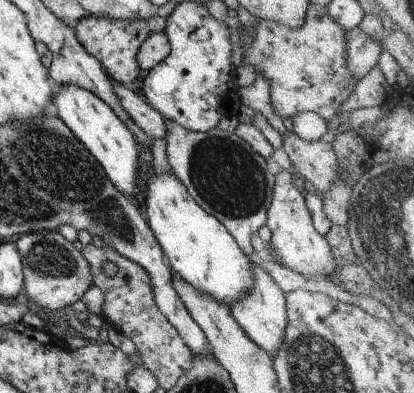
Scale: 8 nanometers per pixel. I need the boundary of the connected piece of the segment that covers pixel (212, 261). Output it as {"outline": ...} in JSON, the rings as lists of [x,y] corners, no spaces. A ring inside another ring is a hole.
{"outline":[[[148,172],[145,199],[142,207],[144,218],[155,240],[161,248],[166,266],[169,266],[181,280],[185,280],[199,294],[213,298],[227,308],[231,302],[245,298],[253,276],[251,261],[225,228],[213,216],[206,214],[185,191],[181,182],[167,172]]]}

